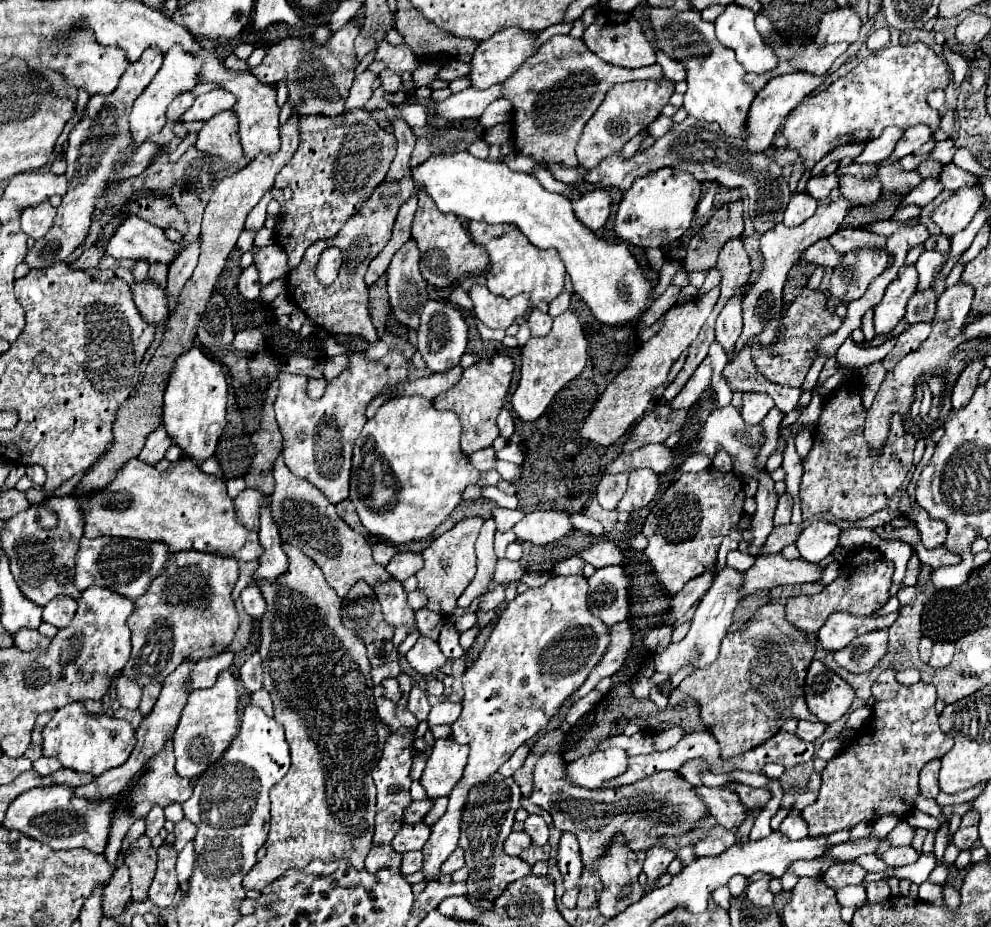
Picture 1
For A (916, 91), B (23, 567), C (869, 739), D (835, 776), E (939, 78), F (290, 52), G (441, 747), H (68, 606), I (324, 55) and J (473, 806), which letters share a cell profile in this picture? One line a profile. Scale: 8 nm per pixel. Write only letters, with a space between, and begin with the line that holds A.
A E
B
C D
F I
G
H
J

